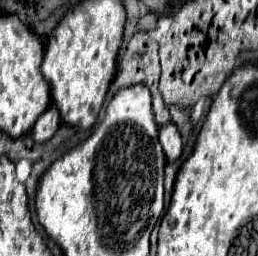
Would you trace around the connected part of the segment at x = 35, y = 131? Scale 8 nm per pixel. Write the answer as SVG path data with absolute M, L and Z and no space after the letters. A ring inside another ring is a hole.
M52 104L52 106L48 106L48 110L36 120L36 124L34 124L34 128L32 128L32 138L34 138L36 142L46 142L46 140L50 140L50 138L54 136L54 132L58 130L58 126L60 126L60 114L58 114L56 106Z

